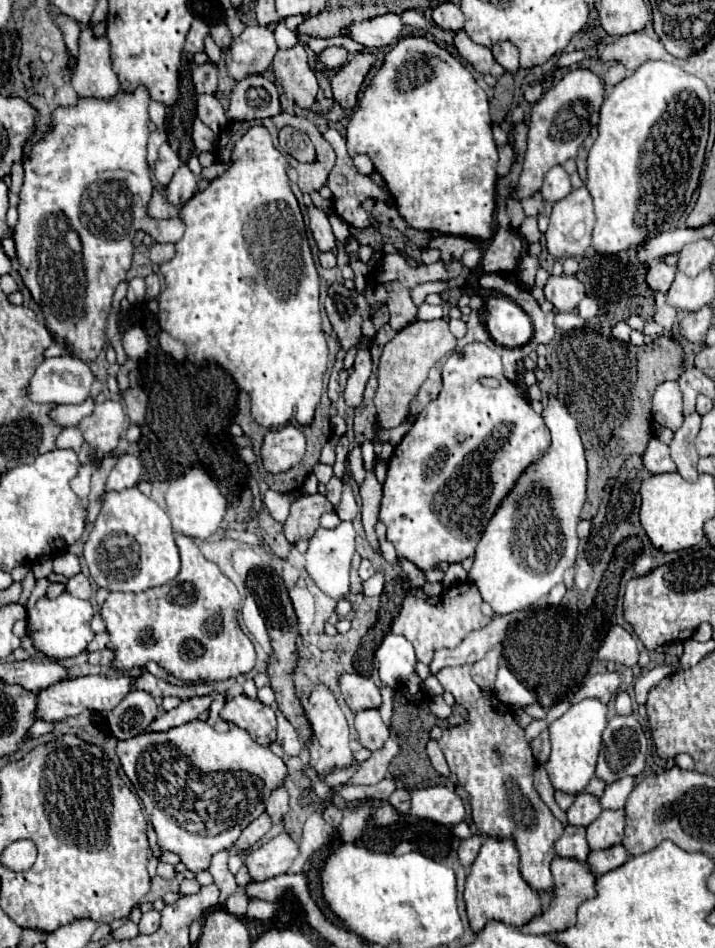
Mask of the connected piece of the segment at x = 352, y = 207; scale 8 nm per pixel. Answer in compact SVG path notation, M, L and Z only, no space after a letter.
M327 129L327 131L323 133L323 137L331 143L331 147L333 147L335 153L337 153L335 167L331 169L331 175L329 175L329 181L327 181L329 189L333 191L333 207L335 207L335 213L337 213L345 223L349 223L349 225L353 225L353 227L357 227L357 229L365 229L365 227L369 227L369 215L367 215L367 211L363 209L363 203L365 203L367 199L375 197L375 199L381 199L383 203L391 205L393 197L389 195L387 187L381 187L381 185L377 185L375 181L371 181L371 177L365 177L365 175L357 173L357 169L355 169L355 165L353 165L353 159L351 159L349 153L347 153L345 139L339 135L337 129Z

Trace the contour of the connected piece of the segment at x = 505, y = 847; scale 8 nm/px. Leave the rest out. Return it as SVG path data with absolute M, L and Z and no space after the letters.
M487 837L477 859L473 861L465 883L465 907L469 923L475 931L483 929L487 921L497 919L513 927L521 927L533 915L541 913L541 901L519 873L519 851L513 839Z

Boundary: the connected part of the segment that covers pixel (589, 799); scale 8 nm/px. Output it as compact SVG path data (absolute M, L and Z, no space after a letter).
M579 793L575 797L575 803L567 811L567 821L569 825L575 825L575 827L587 827L599 817L599 813L601 813L599 799L587 793Z

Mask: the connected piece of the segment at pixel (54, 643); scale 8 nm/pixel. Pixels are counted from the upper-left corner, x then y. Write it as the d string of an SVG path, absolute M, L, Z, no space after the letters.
M69 591L61 593L57 599L41 597L31 609L27 609L27 637L31 637L35 649L39 649L49 659L69 659L77 657L93 641L95 633L91 629L93 605L87 599L79 599Z

